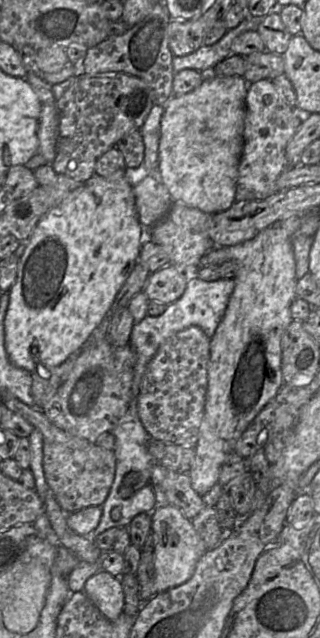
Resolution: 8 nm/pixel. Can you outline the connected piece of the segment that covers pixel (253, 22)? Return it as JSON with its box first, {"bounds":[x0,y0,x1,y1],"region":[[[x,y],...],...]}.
{"bounds":[172,16,264,75],"region":[[[247,16],[238,26],[229,29],[225,35],[215,44],[203,45],[196,51],[185,56],[174,56],[172,59],[174,72],[183,69],[195,69],[205,75],[231,53],[231,44],[240,34],[256,30],[259,22],[264,17]]]}

